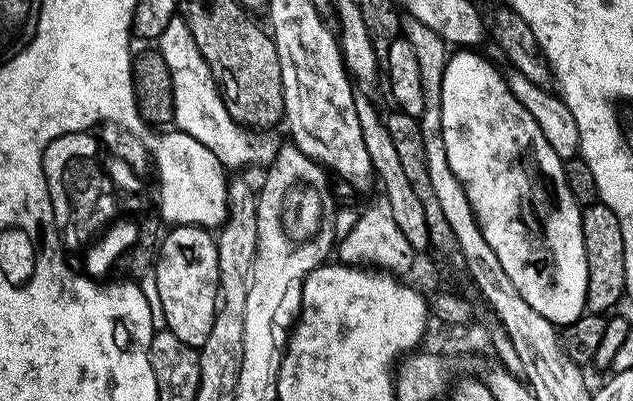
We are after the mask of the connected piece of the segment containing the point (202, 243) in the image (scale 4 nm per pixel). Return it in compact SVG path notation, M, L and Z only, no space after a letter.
M178 225L162 237L153 275L157 294L161 294L161 310L165 310L166 331L177 334L181 342L200 349L213 330L215 310L219 306L219 271L215 236L204 227Z

